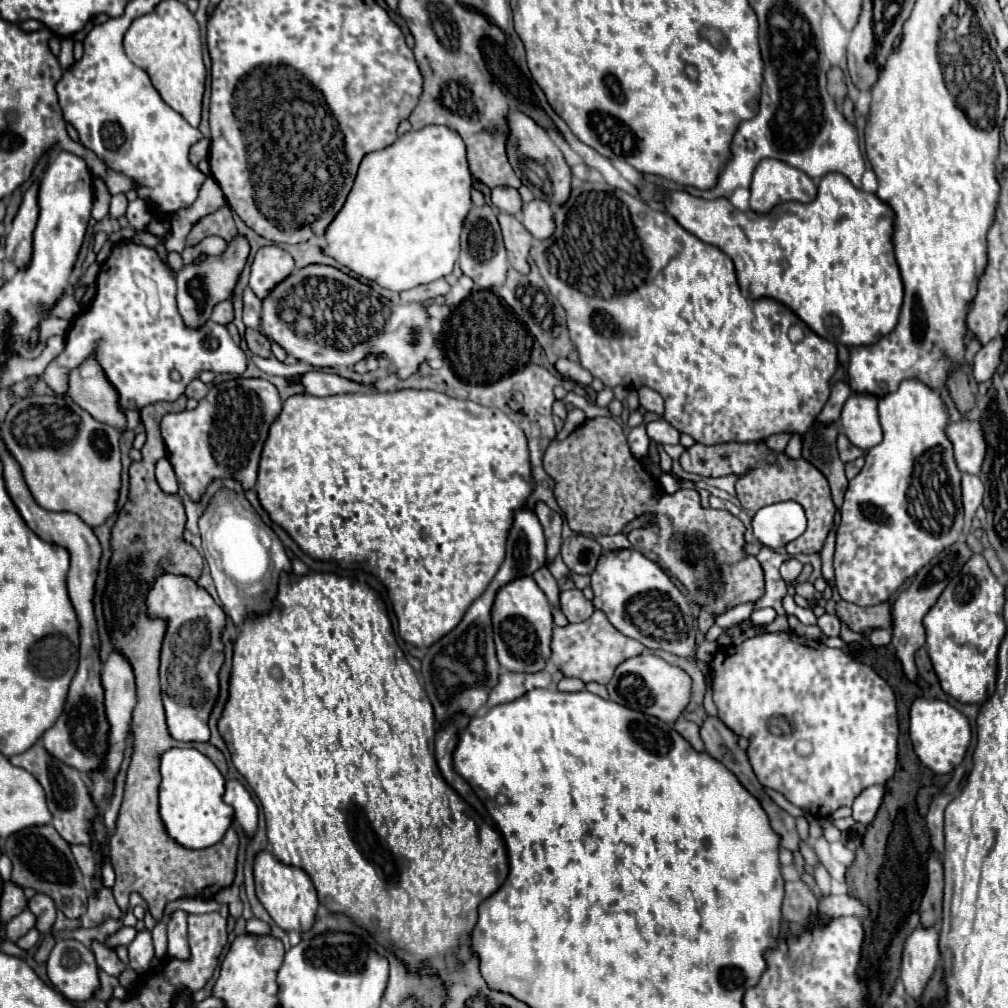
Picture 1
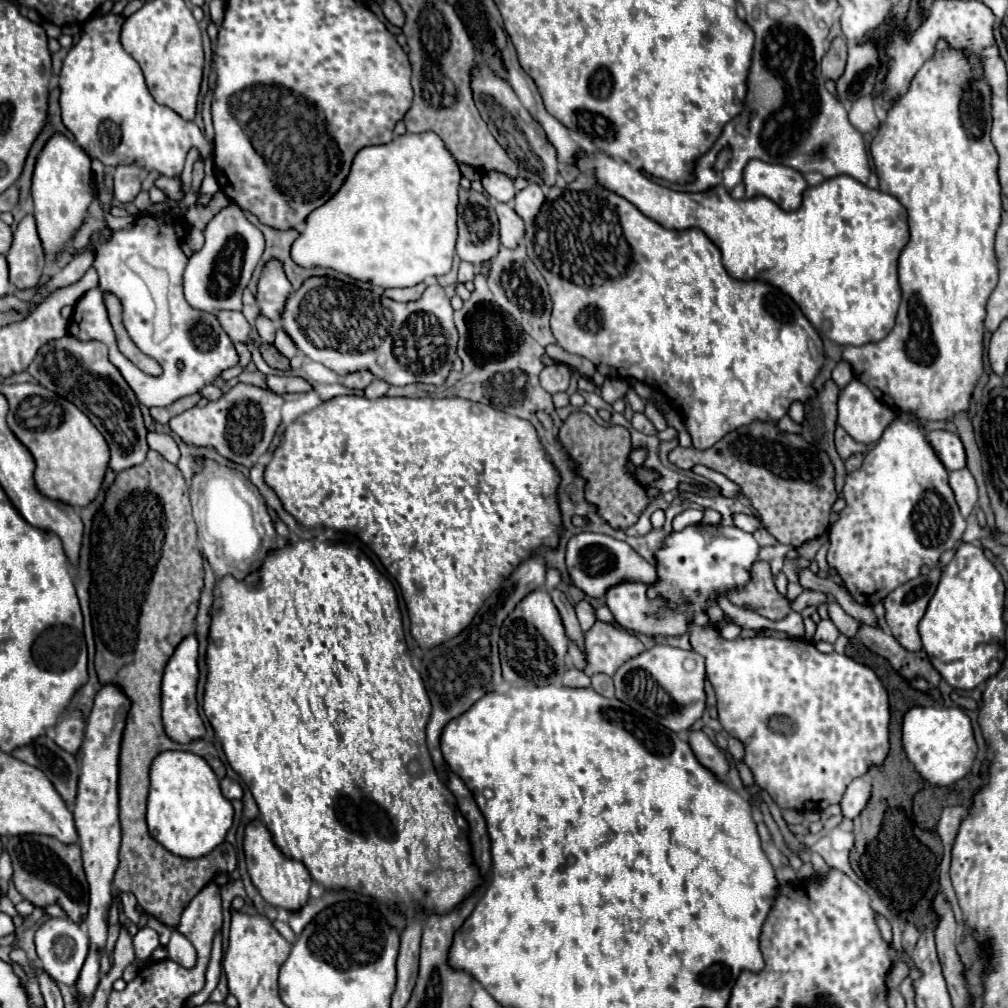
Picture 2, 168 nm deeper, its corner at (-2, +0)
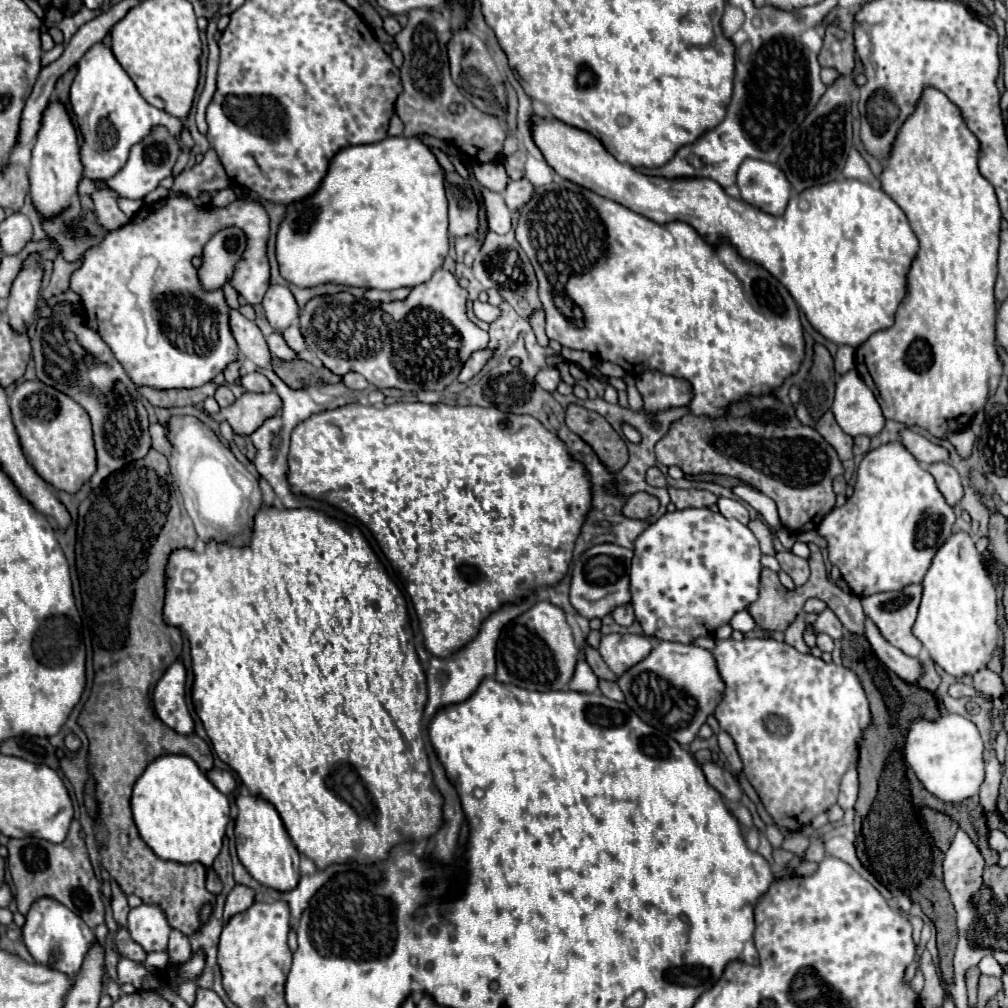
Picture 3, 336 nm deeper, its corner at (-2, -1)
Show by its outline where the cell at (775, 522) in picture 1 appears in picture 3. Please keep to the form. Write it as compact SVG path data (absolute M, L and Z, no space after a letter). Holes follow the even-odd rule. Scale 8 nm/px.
M718 498L718 510L720 510L722 516L736 518L736 520L742 522L744 526L750 522L748 510L746 510L738 500L732 500L732 498Z

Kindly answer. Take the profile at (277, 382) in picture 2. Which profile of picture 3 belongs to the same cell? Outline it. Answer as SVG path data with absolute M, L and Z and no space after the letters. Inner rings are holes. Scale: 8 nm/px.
M252 372L252 374L242 376L242 386L248 392L272 392L274 390L270 380L264 374L260 374L260 372Z

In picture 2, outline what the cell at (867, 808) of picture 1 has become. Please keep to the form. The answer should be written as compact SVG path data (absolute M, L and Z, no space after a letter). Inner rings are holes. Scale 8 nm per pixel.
M868 775L852 779L852 783L846 787L842 803L840 803L842 815L848 817L848 819L854 819L866 807L868 799L870 799L870 791L872 791L872 785L870 785Z

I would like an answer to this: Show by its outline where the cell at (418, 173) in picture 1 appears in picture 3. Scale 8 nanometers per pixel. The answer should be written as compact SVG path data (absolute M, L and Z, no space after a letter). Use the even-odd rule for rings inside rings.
M384 138L382 142L376 144L366 144L366 146L350 146L342 148L334 158L328 168L326 178L322 180L318 194L312 194L306 200L300 200L296 204L290 204L286 208L286 218L278 228L278 238L276 238L276 258L280 264L280 274L284 280L296 284L296 286L316 286L324 282L336 282L336 284L346 284L346 286L358 286L358 288L378 288L378 290L396 290L402 286L414 288L416 284L422 284L430 280L430 276L442 268L444 258L448 254L448 200L444 194L444 168L438 164L436 156L432 150L420 142L418 138Z

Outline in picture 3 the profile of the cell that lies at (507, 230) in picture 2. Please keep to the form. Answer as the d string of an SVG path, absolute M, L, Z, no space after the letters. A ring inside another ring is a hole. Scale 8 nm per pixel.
M482 190L484 192L484 206L488 216L488 228L496 234L508 234L512 230L512 212L504 204L502 194Z

